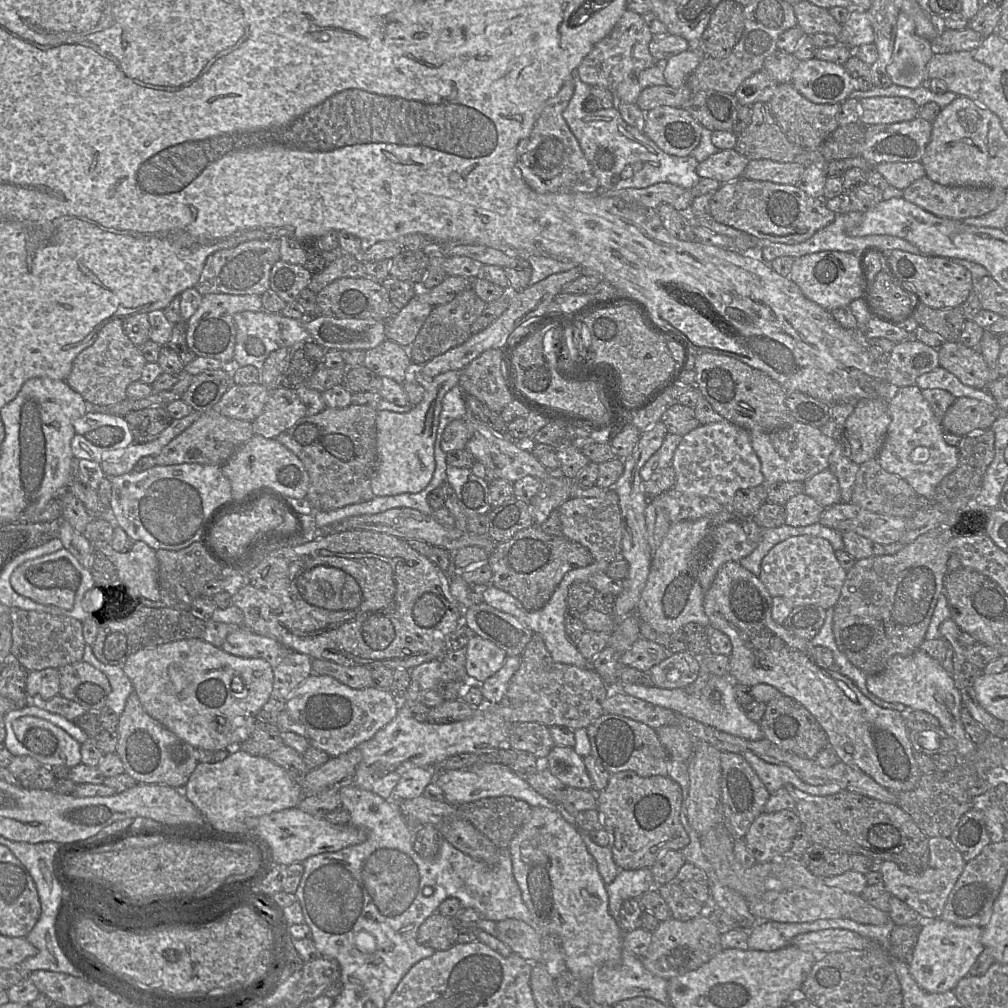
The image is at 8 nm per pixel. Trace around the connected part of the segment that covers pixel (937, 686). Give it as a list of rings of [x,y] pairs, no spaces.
[[[918,649],[908,656],[895,655],[888,662],[885,669],[872,676],[867,676],[866,686],[869,692],[879,699],[889,703],[901,703],[913,710],[922,710],[932,714],[940,722],[940,727],[956,741],[956,755],[962,761],[968,759],[974,753],[976,745],[966,734],[961,722],[962,700],[958,689],[955,686],[952,676],[945,671],[942,664],[930,657],[924,651]]]

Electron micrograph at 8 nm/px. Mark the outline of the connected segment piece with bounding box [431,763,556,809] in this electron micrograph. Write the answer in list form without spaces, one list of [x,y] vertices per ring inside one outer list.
[[[485,763],[470,768],[444,771],[434,778],[434,781],[431,783],[436,783],[442,789],[444,793],[444,801],[453,806],[483,798],[511,796],[525,801],[531,807],[556,809],[551,802],[537,793],[529,785],[527,780],[520,778],[509,766],[501,763]]]

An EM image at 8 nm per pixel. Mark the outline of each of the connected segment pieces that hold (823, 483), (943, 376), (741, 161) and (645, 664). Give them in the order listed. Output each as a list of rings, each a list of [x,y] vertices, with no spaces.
[[[828,469],[807,479],[803,485],[803,493],[812,497],[823,508],[841,502],[838,480]]]
[[[937,367],[931,372],[919,376],[916,384],[921,390],[942,389],[954,397],[968,397],[995,404],[993,397],[986,389],[976,389],[963,384],[955,375],[942,367]]]
[[[735,149],[719,150],[698,163],[696,172],[700,178],[711,178],[720,184],[739,179],[749,160]]]
[[[639,637],[629,650],[620,654],[619,661],[623,665],[648,672],[669,654],[668,650],[660,644]]]

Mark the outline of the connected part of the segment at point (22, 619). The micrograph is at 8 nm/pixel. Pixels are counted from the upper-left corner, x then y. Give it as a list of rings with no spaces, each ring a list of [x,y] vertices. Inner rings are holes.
[[[9,608],[12,622],[11,656],[27,671],[59,668],[82,661],[85,641],[82,621],[46,612]]]

